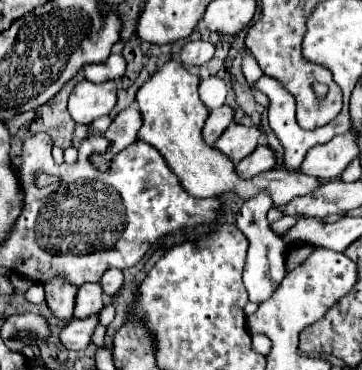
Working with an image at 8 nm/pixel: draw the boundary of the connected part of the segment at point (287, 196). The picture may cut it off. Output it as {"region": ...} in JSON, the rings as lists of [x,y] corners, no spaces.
{"region":[[[170,59],[138,89],[136,103],[144,125],[138,133],[138,139],[156,147],[162,157],[168,161],[170,169],[178,175],[184,189],[194,197],[214,197],[226,193],[238,193],[244,199],[250,199],[258,191],[268,191],[274,205],[284,205],[298,195],[306,195],[320,187],[320,181],[304,173],[286,173],[286,171],[266,171],[254,179],[242,179],[234,171],[234,163],[224,157],[214,147],[208,147],[202,139],[202,127],[208,119],[208,107],[198,97],[200,77],[192,75],[180,61]]]}

